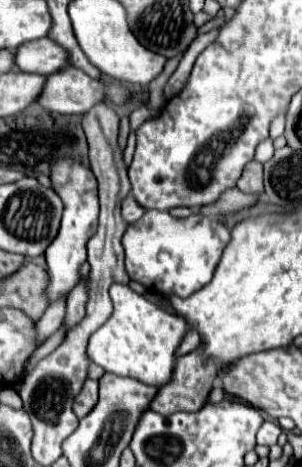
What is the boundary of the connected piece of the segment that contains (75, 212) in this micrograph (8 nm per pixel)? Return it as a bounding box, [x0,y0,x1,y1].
[45,159,99,305]

